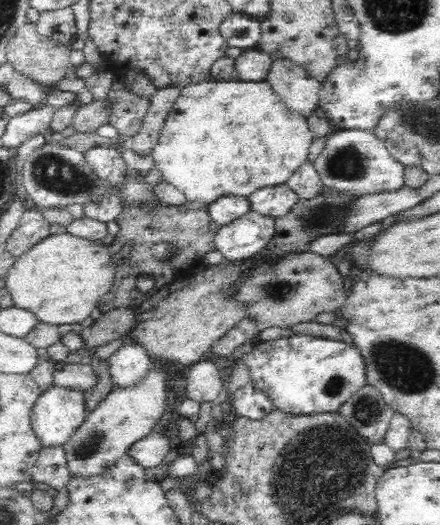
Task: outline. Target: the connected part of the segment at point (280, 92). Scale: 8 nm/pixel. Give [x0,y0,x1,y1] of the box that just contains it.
[267,59,321,117]

